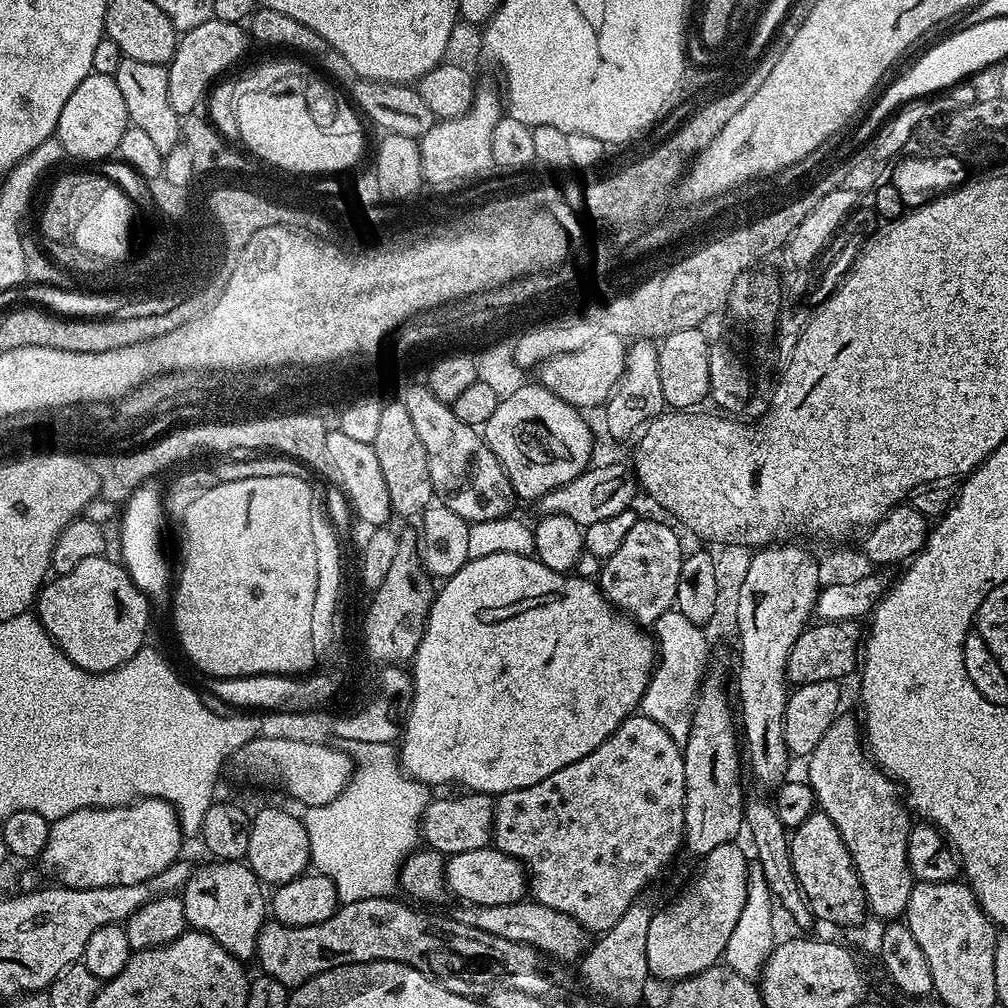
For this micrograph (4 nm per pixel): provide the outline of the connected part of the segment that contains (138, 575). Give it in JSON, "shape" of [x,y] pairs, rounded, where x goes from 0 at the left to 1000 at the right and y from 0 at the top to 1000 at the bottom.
{"shape":[[[150,476],[128,489],[128,496],[122,501],[119,512],[119,548],[120,557],[140,588],[150,596],[161,594],[166,585],[168,588],[171,572],[163,542],[163,516],[165,502],[163,490],[158,477]]]}

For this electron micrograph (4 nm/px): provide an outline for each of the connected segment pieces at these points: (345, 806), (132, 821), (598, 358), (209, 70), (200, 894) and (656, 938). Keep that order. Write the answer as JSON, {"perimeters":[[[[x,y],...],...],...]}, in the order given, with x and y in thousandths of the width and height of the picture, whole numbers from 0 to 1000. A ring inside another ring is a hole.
{"perimeters":[[[[355,736],[348,739],[347,749],[351,755],[351,765],[339,788],[335,788],[331,796],[306,802],[300,810],[308,831],[309,860],[316,868],[329,872],[337,897],[359,895],[363,891],[376,889],[388,890],[394,884],[397,860],[418,836],[417,813],[427,793],[426,779],[406,770],[397,761],[395,746],[390,739]]],[[[140,792],[130,798],[122,798],[119,802],[82,802],[73,804],[73,808],[65,808],[65,812],[58,812],[51,814],[48,819],[48,830],[44,836],[38,853],[44,856],[50,864],[56,865],[55,876],[65,881],[100,881],[101,879],[133,879],[137,875],[145,875],[153,871],[153,867],[161,867],[165,859],[169,859],[174,853],[180,852],[179,833],[181,826],[179,823],[179,813],[175,810],[175,803],[166,798],[164,794],[153,794],[150,792]]],[[[595,329],[577,347],[565,351],[554,351],[540,358],[534,366],[535,380],[542,387],[554,391],[558,399],[576,407],[602,402],[603,394],[607,392],[611,382],[619,372],[619,356],[623,346],[620,334],[604,329]]],[[[213,18],[208,22],[200,22],[200,26],[192,26],[192,30],[182,33],[176,39],[175,53],[165,66],[169,85],[169,105],[173,105],[180,117],[191,114],[195,110],[194,102],[198,98],[198,102],[203,98],[212,80],[218,77],[213,75],[220,74],[229,63],[236,63],[241,58],[246,44],[248,45],[248,37],[242,24],[220,22]]],[[[233,853],[206,856],[210,857],[196,861],[181,882],[187,921],[212,931],[216,938],[223,940],[235,952],[249,953],[254,947],[258,920],[264,916],[263,882],[245,856]]],[[[733,836],[717,837],[704,843],[696,851],[698,857],[690,874],[680,883],[679,889],[672,891],[668,897],[663,897],[659,902],[648,904],[645,915],[645,928],[641,931],[641,954],[643,963],[648,969],[662,974],[680,972],[701,960],[711,959],[712,953],[720,942],[720,934],[724,931],[724,923],[736,908],[736,899],[740,899],[740,883],[742,882],[743,850],[738,850],[738,845],[733,841]]]]}

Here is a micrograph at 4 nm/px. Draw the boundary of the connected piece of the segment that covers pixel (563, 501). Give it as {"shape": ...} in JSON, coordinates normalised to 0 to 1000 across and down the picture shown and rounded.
{"shape":[[[599,460],[596,464],[585,462],[573,474],[562,478],[562,482],[554,482],[543,488],[534,497],[539,511],[562,510],[562,514],[569,514],[576,522],[589,518],[597,518],[597,514],[609,514],[609,510],[617,510],[628,503],[627,495],[633,489],[633,481],[628,465],[615,460]]]}

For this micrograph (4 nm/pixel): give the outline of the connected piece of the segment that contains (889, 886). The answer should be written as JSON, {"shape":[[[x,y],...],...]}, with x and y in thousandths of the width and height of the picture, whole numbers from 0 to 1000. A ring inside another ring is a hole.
{"shape":[[[840,708],[830,710],[823,724],[815,728],[815,736],[812,736],[812,740],[808,740],[808,744],[800,752],[800,758],[802,758],[800,777],[806,781],[813,805],[818,806],[823,815],[831,819],[831,827],[835,827],[835,835],[839,835],[839,843],[843,843],[843,851],[855,875],[861,905],[864,908],[874,909],[874,914],[877,915],[885,915],[896,910],[901,904],[907,876],[899,847],[901,828],[907,813],[900,797],[895,793],[895,786],[890,775],[875,765],[872,758],[859,745],[855,737],[855,722],[850,711],[848,714]]]}

